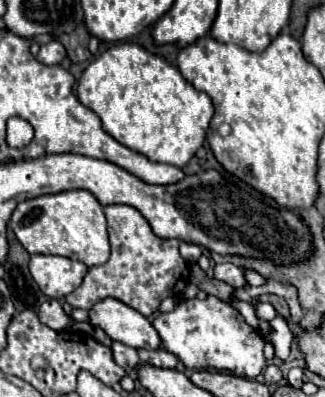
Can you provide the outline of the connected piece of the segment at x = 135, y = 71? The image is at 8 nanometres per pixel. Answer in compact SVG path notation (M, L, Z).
M137 43L109 47L81 75L77 85L79 101L95 111L103 131L125 147L155 163L185 167L203 145L215 107L211 99L183 79L167 59L149 53Z

